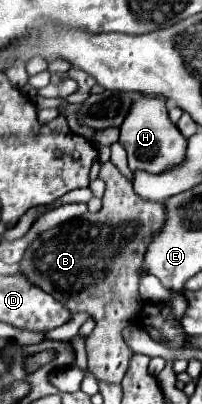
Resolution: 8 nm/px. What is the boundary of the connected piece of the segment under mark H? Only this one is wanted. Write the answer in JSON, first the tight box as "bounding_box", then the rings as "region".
{"bounding_box":[120,95,186,173],"region":[[[138,95],[132,101],[130,111],[120,125],[120,145],[128,153],[128,167],[132,171],[144,169],[152,173],[164,171],[164,167],[172,167],[172,163],[178,163],[186,151],[186,139],[170,121],[166,99],[160,95]]]}

